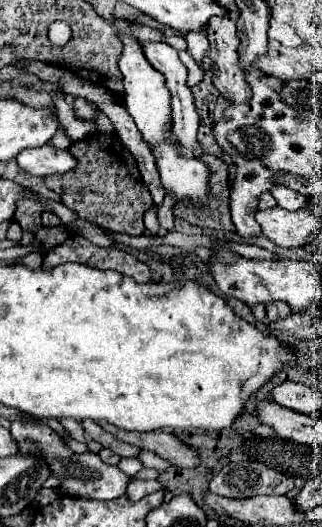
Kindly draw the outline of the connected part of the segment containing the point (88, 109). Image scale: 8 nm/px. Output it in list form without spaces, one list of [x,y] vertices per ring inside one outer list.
[[[75,96],[75,98],[73,98],[73,114],[75,114],[77,120],[95,122],[95,118],[97,118],[97,114],[99,114],[99,108],[97,108],[93,102]]]

